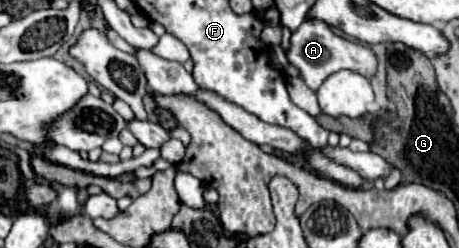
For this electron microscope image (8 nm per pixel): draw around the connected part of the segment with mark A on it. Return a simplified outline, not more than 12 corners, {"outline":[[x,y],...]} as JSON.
{"outline":[[324,22],[292,34],[288,60],[310,90],[352,70],[372,80],[370,46],[336,36]]}

